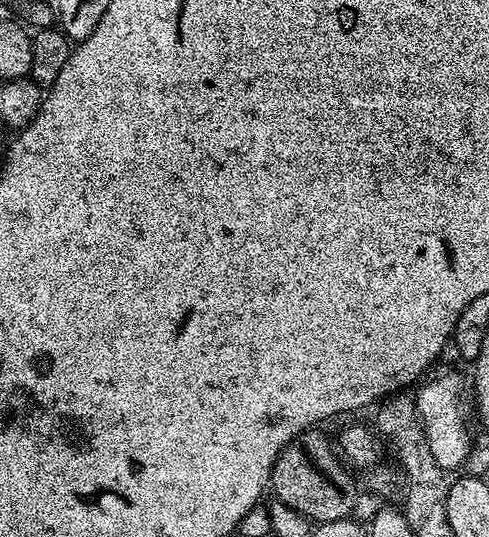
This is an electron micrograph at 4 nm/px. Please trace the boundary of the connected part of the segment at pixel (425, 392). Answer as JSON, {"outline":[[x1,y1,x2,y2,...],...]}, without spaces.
{"outline":[[439,373,436,377,430,377,418,386,419,394,414,394,415,410,419,424,425,431,429,451,433,451,433,459,441,468,454,471,473,452,471,433,467,430,467,420,473,417,473,397,469,392,468,382,466,385,459,373]]}

